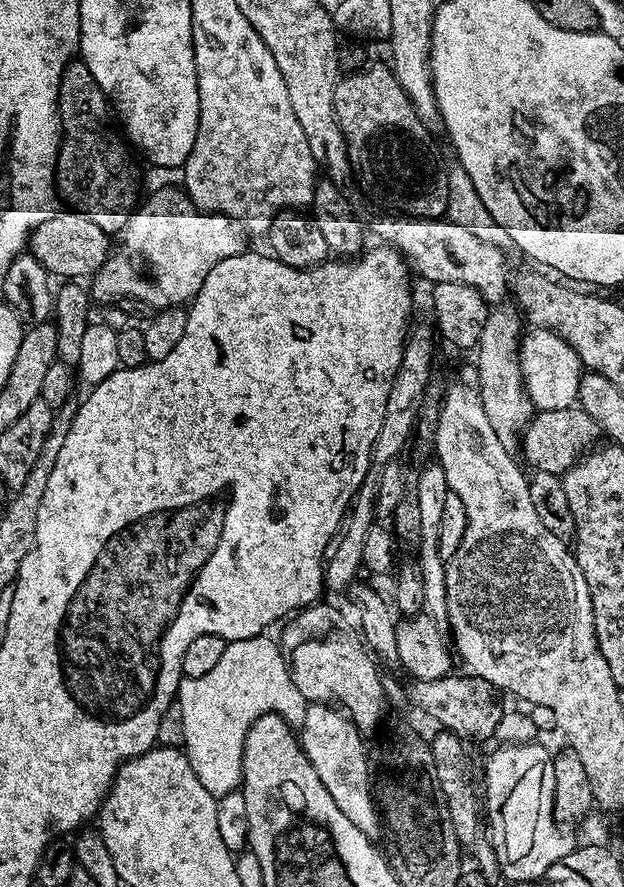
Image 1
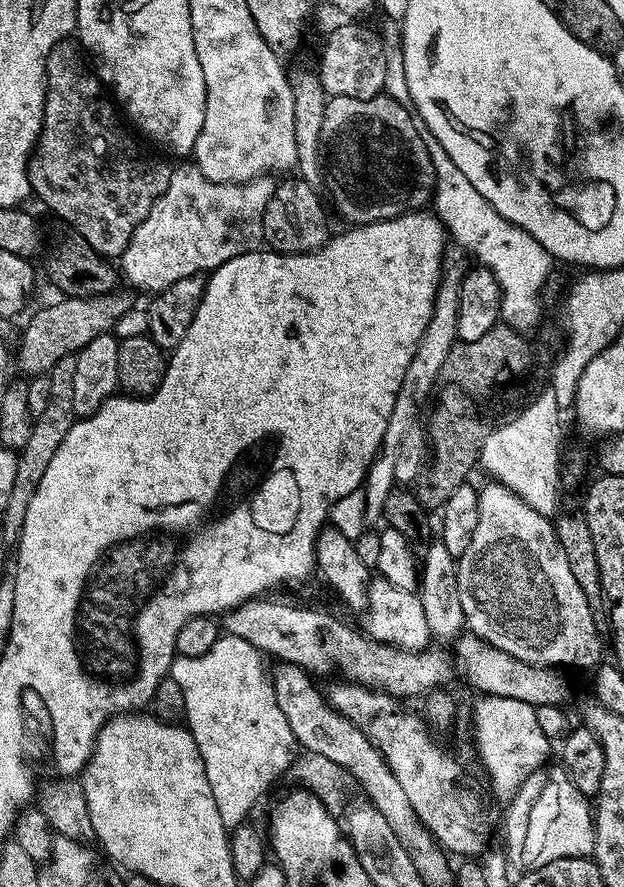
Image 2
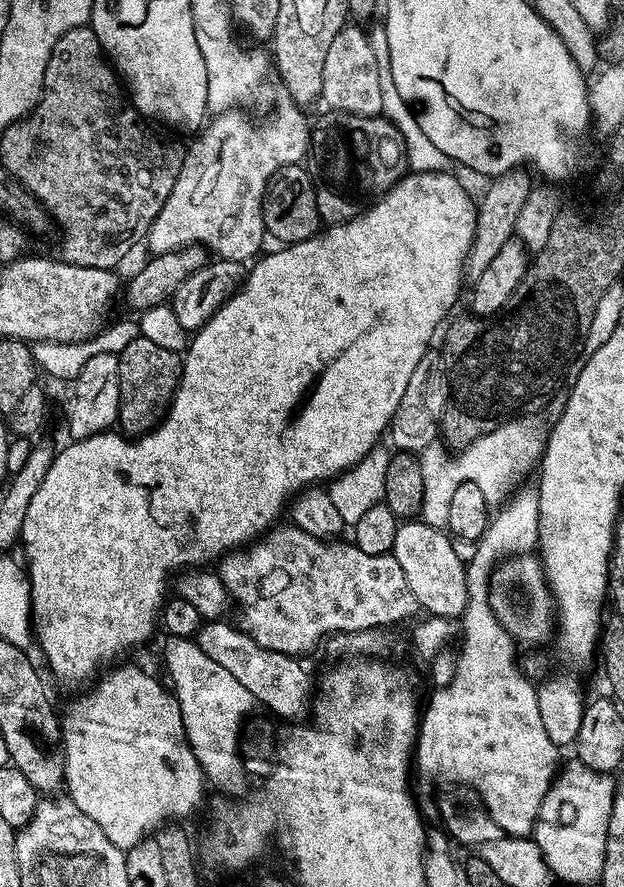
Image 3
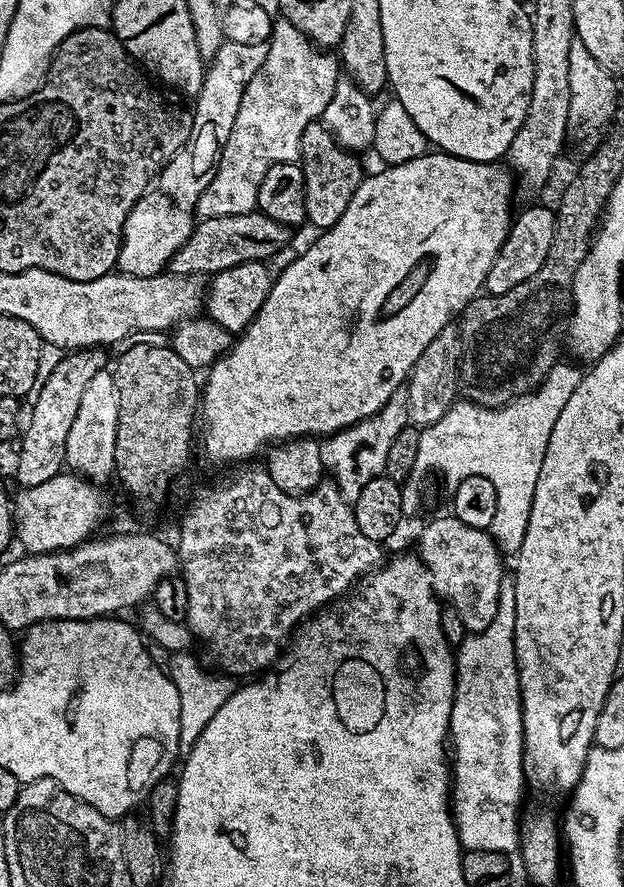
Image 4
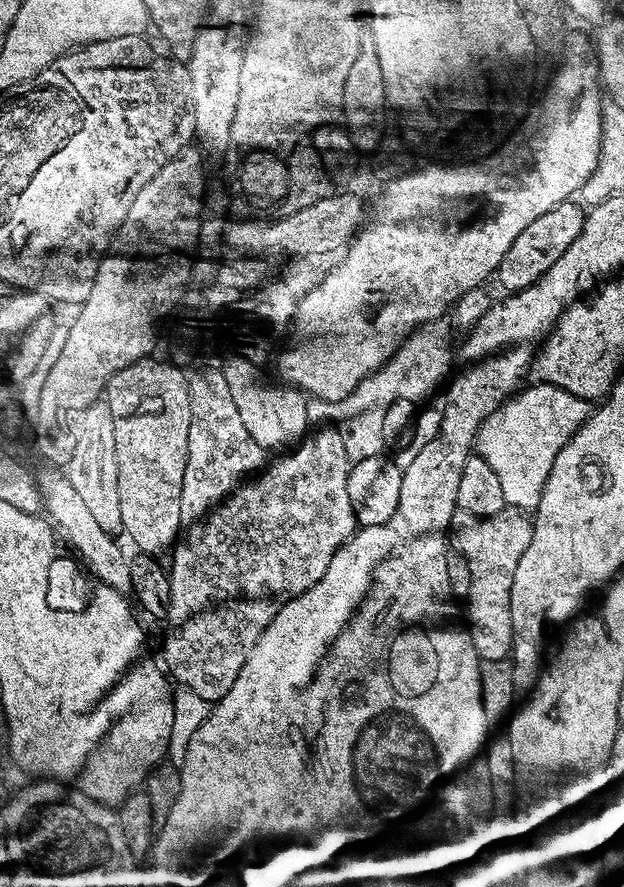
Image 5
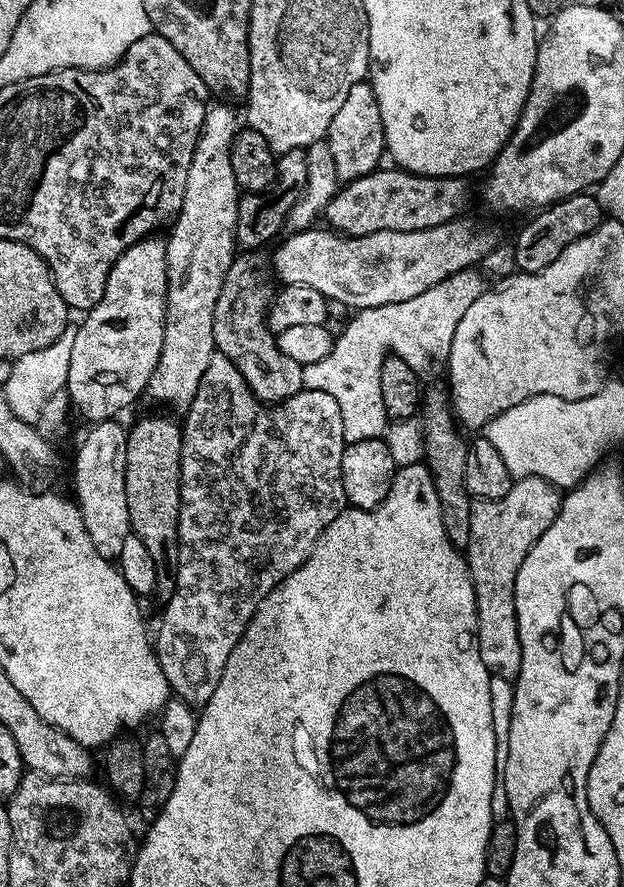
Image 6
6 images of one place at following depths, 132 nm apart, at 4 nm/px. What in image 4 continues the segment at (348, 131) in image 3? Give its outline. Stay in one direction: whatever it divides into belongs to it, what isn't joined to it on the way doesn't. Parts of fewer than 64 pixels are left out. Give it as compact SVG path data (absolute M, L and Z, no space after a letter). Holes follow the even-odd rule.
M317 122L302 130L300 160L304 169L304 201L308 220L316 230L332 228L338 222L338 218L346 214L346 206L350 206L354 190L358 190L361 180L366 175L365 169L360 169L360 159L357 153L343 148L323 123Z

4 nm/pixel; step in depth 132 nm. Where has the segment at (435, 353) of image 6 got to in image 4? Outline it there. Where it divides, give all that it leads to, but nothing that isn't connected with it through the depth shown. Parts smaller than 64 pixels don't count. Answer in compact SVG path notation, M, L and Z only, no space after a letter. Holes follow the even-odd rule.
M398 391L392 395L390 402L386 402L386 406L382 406L382 410L378 410L370 418L335 432L333 436L323 437L320 446L322 462L330 473L331 483L336 485L336 489L345 498L350 502L356 501L368 482L385 475L384 467L390 454L390 446L394 443L394 438L398 438L398 434L402 434L402 430L409 427L409 424L408 398L403 391Z

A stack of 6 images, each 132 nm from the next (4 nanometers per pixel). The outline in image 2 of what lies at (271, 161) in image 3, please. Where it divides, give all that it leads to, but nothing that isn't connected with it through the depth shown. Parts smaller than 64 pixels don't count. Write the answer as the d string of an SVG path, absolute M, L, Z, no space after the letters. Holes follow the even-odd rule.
M195 166L177 167L170 178L170 186L166 186L154 206L150 206L150 214L146 214L146 218L136 227L126 250L118 258L123 279L125 276L133 284L133 289L145 288L148 294L155 294L166 286L174 286L178 278L211 273L212 269L230 262L230 258L257 251L265 243L262 218L276 185L277 181L272 178L248 180L244 184L210 182L210 178L202 175Z

